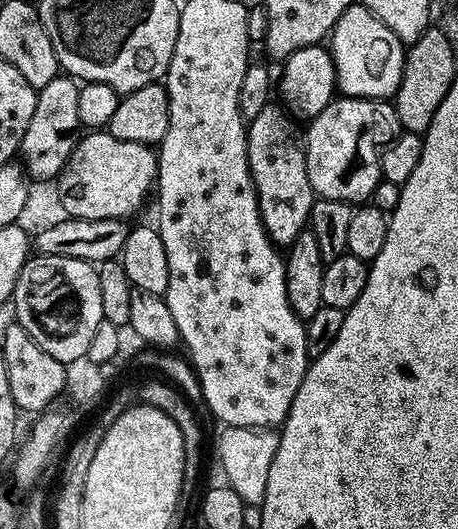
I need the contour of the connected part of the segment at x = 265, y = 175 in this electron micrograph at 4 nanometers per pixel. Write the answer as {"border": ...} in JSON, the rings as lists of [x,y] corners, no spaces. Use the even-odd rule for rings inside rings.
{"border":[[[271,104],[260,116],[249,119],[246,128],[248,164],[256,188],[258,207],[270,241],[279,248],[289,248],[292,240],[307,229],[316,195],[308,180],[306,140],[299,123],[281,105]]]}

